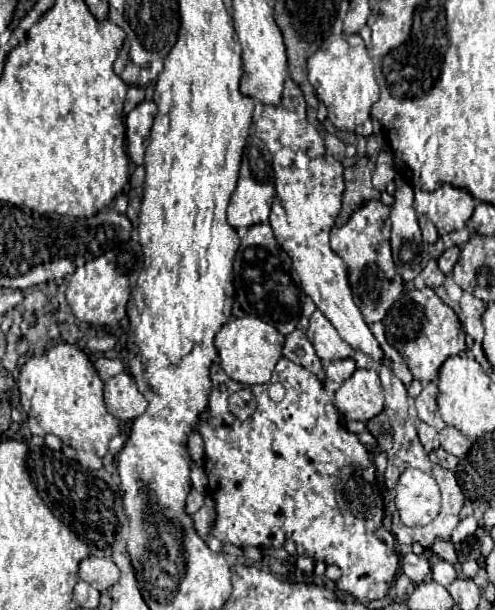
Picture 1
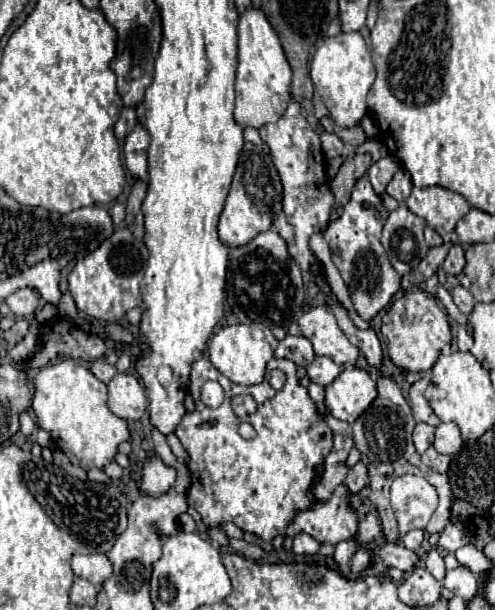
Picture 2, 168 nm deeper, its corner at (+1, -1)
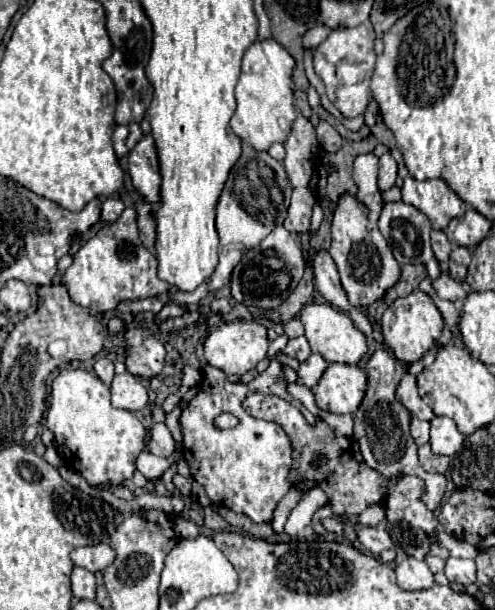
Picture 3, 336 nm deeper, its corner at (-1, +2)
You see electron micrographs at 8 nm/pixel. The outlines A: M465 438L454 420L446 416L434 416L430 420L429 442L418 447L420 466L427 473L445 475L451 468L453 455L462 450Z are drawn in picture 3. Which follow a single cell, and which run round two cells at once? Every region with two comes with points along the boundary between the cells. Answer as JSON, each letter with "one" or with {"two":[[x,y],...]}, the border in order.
{"A":{"two":[[429,443],[430,449],[435,454],[444,454],[451,457]]}}

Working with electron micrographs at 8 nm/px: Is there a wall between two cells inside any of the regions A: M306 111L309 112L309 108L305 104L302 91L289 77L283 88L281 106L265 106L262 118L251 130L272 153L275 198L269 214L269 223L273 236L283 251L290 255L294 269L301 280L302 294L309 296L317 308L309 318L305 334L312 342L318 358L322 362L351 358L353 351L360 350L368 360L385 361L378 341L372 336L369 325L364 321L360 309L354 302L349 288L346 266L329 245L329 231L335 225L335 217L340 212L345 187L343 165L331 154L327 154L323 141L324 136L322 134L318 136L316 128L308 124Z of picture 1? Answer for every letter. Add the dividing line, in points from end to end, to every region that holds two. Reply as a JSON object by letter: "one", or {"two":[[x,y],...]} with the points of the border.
{"A":{"two":[[316,309],[328,320],[338,336],[353,350]]}}

